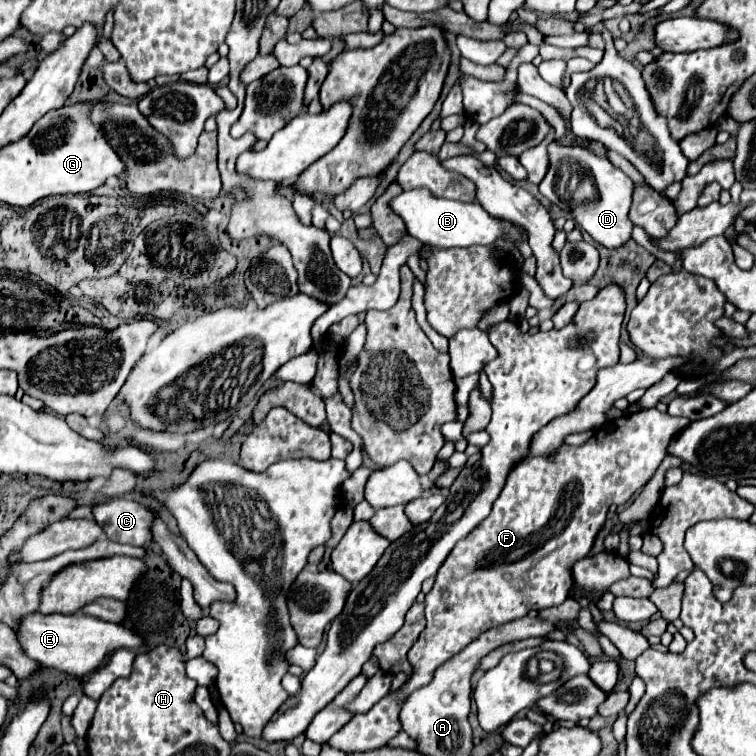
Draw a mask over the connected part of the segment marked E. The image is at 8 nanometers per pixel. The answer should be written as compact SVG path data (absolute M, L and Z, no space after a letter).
M80 611L76 613L52 613L52 615L30 615L26 619L22 619L22 623L18 625L18 641L22 643L24 651L40 661L46 667L58 669L62 673L74 675L74 677L84 677L94 673L104 659L114 653L116 649L136 649L136 647L144 647L146 639L136 635L134 631L126 629L124 625L118 623L110 623L110 621L102 621L102 619L94 619L90 615L84 615Z

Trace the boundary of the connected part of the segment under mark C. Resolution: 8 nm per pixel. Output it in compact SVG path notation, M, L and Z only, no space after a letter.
M116 497L94 507L94 519L104 529L106 537L116 543L146 547L152 543L152 525L156 511L134 499Z

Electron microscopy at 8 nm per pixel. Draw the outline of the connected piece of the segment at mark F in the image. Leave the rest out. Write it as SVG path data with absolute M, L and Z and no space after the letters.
M646 409L628 417L622 415L620 419L606 421L592 435L592 439L580 447L564 445L554 457L536 457L514 467L506 479L500 497L494 501L488 519L484 519L484 523L480 523L480 527L476 527L472 535L456 545L456 551L448 555L444 567L440 567L436 575L432 591L426 595L426 627L416 645L408 651L408 661L412 663L412 673L408 675L408 681L400 689L380 699L368 713L350 719L328 741L328 745L348 753L364 753L384 747L392 737L402 731L400 709L408 695L428 685L440 665L458 655L466 645L470 645L490 627L500 627L514 619L526 617L532 609L546 609L564 603L574 585L572 569L576 561L590 555L600 529L606 523L610 505L624 505L638 489L642 489L652 479L662 459L666 457L668 439L680 433L686 425L686 417L672 417L668 413L660 413L658 409Z

